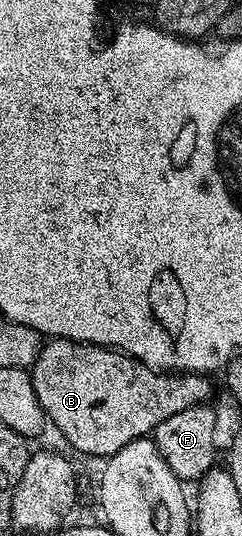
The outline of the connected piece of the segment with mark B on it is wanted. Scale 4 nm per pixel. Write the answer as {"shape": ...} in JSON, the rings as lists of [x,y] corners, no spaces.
{"shape":[[[56,339],[44,342],[35,364],[29,368],[33,389],[37,389],[37,401],[47,414],[50,426],[63,434],[63,439],[75,451],[83,455],[106,457],[117,453],[129,441],[150,436],[161,421],[181,413],[181,409],[206,404],[211,395],[210,378],[190,373],[164,373],[146,367],[131,355],[99,347],[96,343],[78,343],[72,339]]]}

